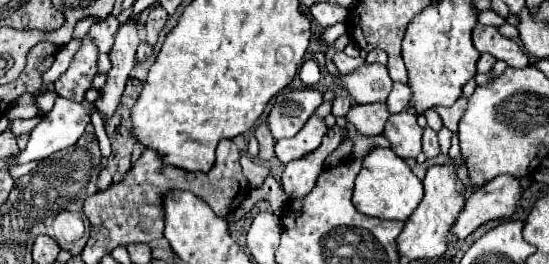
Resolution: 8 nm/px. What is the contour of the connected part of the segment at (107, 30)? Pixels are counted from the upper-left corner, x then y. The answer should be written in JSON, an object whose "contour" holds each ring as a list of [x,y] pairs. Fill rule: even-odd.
{"contour":[[[108,16],[106,22],[96,22],[88,36],[92,40],[92,44],[100,50],[100,52],[110,52],[112,50],[112,44],[114,44],[114,36],[116,36],[116,30],[118,30],[118,20],[114,16]]]}

